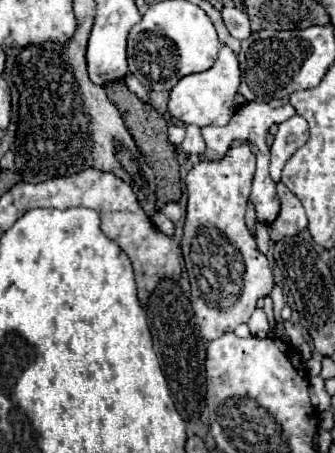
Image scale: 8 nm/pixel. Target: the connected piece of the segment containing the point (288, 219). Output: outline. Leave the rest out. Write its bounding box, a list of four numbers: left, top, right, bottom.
[269,182,307,242]

